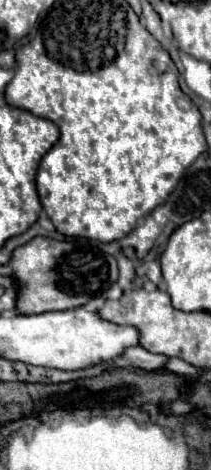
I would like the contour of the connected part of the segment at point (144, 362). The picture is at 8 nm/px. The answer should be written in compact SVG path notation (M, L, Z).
M135 345L133 349L125 349L125 353L123 353L121 357L129 359L135 367L145 369L145 371L155 371L155 369L161 369L161 367L165 365L165 361L167 361L167 357L165 357L165 355L155 355L155 353L149 353L149 351L145 351L143 347L139 347L139 345Z

